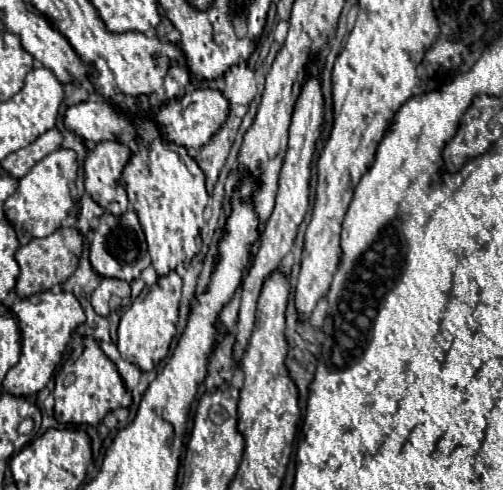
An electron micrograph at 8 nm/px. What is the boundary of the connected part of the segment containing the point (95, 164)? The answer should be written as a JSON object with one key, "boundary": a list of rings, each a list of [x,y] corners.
{"boundary":[[[103,141],[89,151],[83,165],[87,193],[113,215],[123,215],[129,207],[121,173],[131,157],[133,151],[123,143]]]}

